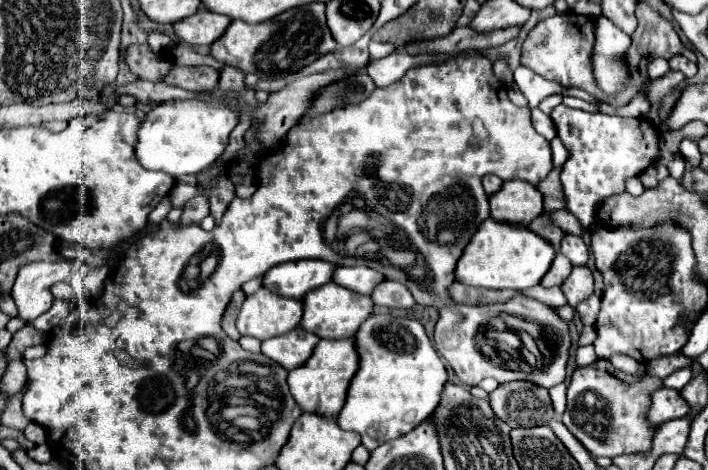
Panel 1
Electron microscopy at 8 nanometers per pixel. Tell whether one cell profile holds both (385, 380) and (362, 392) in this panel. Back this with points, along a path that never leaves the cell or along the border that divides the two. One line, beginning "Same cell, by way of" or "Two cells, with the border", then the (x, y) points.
Same cell, by way of (372, 387)

